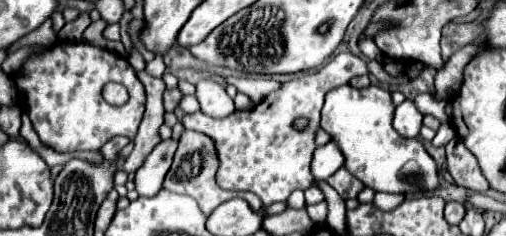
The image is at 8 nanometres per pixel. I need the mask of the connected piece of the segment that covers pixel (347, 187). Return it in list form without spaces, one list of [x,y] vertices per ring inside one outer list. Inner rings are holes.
[[[339,168],[335,174],[331,174],[327,178],[327,184],[333,186],[343,200],[357,198],[357,194],[363,190],[363,184],[357,182],[357,178],[353,178],[353,174],[349,174],[345,168]]]

